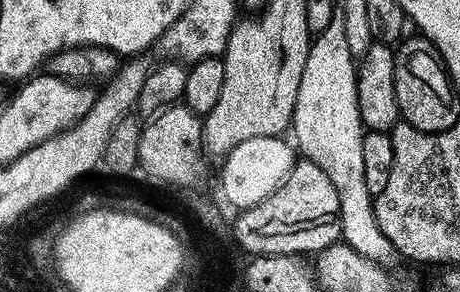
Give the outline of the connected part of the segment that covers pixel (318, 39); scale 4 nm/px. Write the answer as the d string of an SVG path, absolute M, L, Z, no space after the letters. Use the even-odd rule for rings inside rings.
M341 17L334 18L328 25L328 29L317 32L313 36L310 44L310 52L308 53L308 61L304 61L304 73L300 76L300 93L296 93L296 105L294 106L294 121L292 124L293 142L296 144L297 150L302 151L307 160L316 165L320 165L320 169L324 169L324 173L328 173L328 178L332 180L332 185L336 185L336 193L340 197L340 221L342 222L342 239L349 245L356 249L358 253L364 257L368 257L373 263L381 265L390 265L388 263L396 259L396 252L392 241L388 241L388 237L384 237L384 233L380 233L380 229L376 225L376 217L374 216L374 204L372 197L368 193L368 185L364 185L364 157L362 156L362 137L364 128L362 125L362 118L360 117L360 109L358 108L358 72L356 70L356 60L352 53L349 52L347 34L344 33L344 21Z

